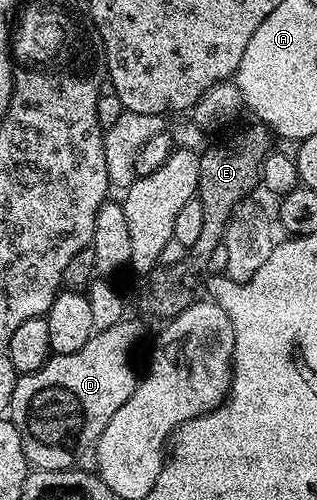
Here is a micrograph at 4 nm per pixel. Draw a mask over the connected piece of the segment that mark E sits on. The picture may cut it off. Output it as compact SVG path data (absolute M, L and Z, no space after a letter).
M252 123L249 129L233 135L229 141L200 153L200 174L196 192L202 203L202 231L194 244L188 246L188 253L179 263L160 265L147 274L144 290L140 293L140 309L148 317L171 319L192 304L196 284L208 273L210 254L224 244L224 232L233 211L249 196L252 188L260 185L260 172L266 155L273 152L273 134L267 125Z

